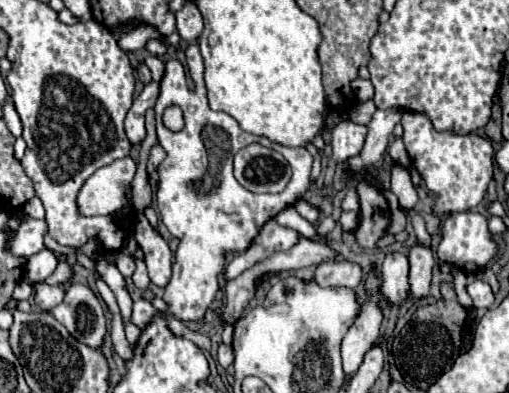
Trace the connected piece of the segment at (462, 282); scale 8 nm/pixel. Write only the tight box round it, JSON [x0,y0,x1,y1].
[453,270,477,308]

